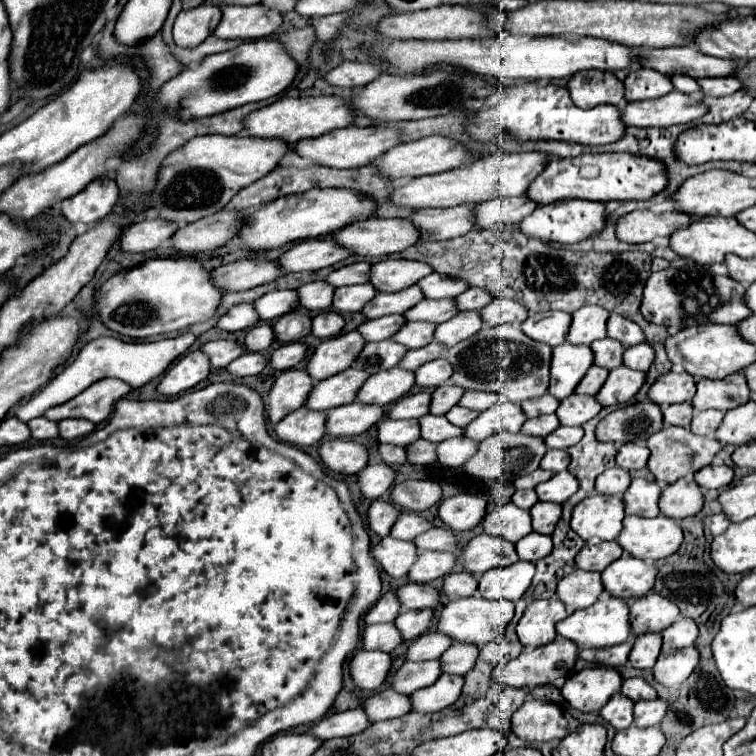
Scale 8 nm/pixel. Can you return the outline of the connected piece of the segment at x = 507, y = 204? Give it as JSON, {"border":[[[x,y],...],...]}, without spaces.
{"border":[[[526,197],[486,201],[486,203],[480,203],[480,205],[474,207],[476,227],[486,229],[486,227],[492,227],[496,223],[500,223],[500,225],[518,225],[536,207],[538,207],[538,203],[534,203]]]}

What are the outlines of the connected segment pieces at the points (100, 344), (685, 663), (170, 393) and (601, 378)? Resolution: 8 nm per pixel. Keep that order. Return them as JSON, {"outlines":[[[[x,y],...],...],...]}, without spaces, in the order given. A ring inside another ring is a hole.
{"outlines":[[[[182,333],[174,339],[162,339],[162,341],[154,341],[154,343],[124,343],[124,341],[114,339],[114,337],[98,337],[90,343],[86,343],[80,349],[80,353],[76,355],[76,359],[70,365],[66,365],[62,369],[62,373],[54,375],[46,383],[46,387],[42,387],[28,401],[18,405],[14,415],[26,423],[34,417],[44,415],[50,407],[56,407],[56,405],[70,401],[72,397],[82,393],[86,387],[90,387],[94,381],[100,381],[104,377],[116,377],[116,379],[122,379],[124,383],[128,383],[130,387],[142,387],[148,381],[162,375],[166,371],[166,367],[176,357],[186,353],[194,341],[196,341],[194,333]]],[[[686,647],[682,651],[664,651],[660,653],[652,669],[652,677],[656,683],[664,687],[678,687],[690,677],[696,665],[698,665],[696,647]]],[[[200,349],[190,351],[166,371],[164,379],[158,383],[158,393],[166,397],[176,397],[186,389],[192,389],[202,379],[206,379],[208,373],[210,373],[210,361],[206,359],[206,355],[202,355]]],[[[590,367],[586,371],[586,375],[582,377],[582,381],[578,383],[578,387],[574,389],[574,393],[582,393],[582,395],[596,395],[602,387],[602,383],[606,381],[608,371],[600,369],[600,367]]]]}

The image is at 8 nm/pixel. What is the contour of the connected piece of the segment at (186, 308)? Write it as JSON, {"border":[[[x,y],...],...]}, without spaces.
{"border":[[[152,259],[132,269],[112,275],[96,293],[94,309],[100,321],[132,339],[146,339],[170,331],[188,329],[198,321],[206,321],[216,313],[222,293],[210,287],[210,273],[194,259]]]}

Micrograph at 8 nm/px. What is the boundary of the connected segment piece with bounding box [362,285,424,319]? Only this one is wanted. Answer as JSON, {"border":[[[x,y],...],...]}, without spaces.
{"border":[[[412,285],[398,293],[378,293],[370,303],[366,303],[362,313],[366,319],[376,319],[376,317],[392,315],[392,313],[404,313],[406,309],[414,307],[422,297],[424,295],[418,285]]]}

